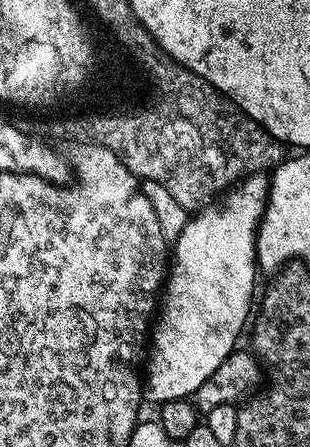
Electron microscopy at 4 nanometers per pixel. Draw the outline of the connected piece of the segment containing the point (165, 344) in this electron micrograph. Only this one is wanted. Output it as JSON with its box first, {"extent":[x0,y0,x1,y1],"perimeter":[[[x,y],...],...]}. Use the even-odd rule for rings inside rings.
{"extent":[142,172,269,403],"perimeter":[[[263,172],[252,173],[238,181],[235,187],[227,190],[215,203],[199,210],[195,215],[189,216],[187,220],[185,220],[182,231],[176,236],[174,242],[176,258],[174,258],[173,261],[171,258],[170,268],[167,270],[166,280],[162,286],[162,308],[155,318],[154,328],[150,333],[150,348],[146,353],[146,384],[142,389],[143,396],[147,398],[147,400],[149,397],[150,400],[156,401],[155,403],[163,403],[166,401],[182,401],[191,398],[198,391],[198,387],[202,387],[202,383],[206,383],[206,379],[210,379],[210,375],[214,375],[214,371],[222,364],[222,359],[226,359],[237,348],[236,340],[239,339],[240,332],[242,332],[243,329],[245,332],[246,326],[250,321],[250,314],[254,309],[254,297],[252,301],[252,292],[256,289],[256,273],[258,274],[258,266],[256,263],[256,230],[260,228],[260,221],[264,217],[264,208],[268,205],[269,184],[269,178],[265,176]]]}

